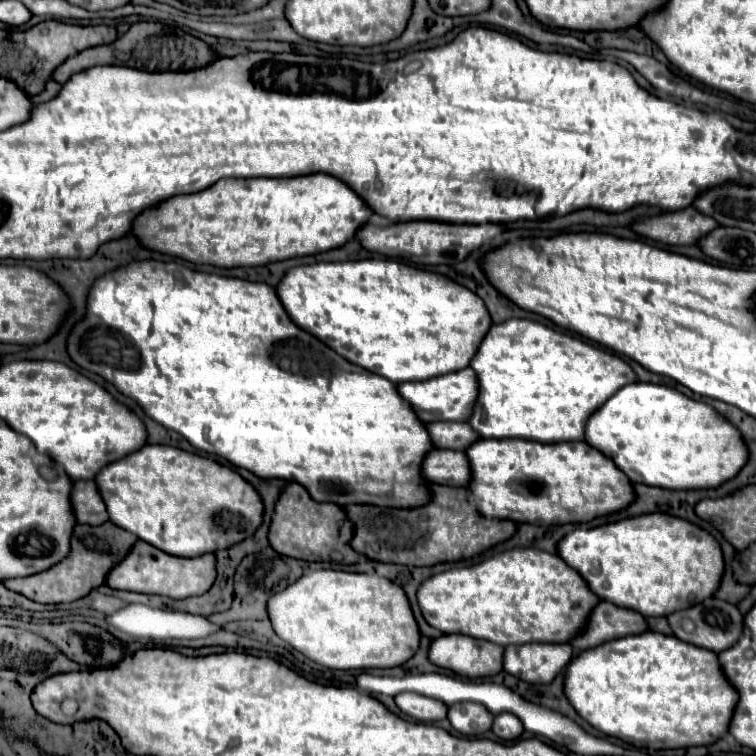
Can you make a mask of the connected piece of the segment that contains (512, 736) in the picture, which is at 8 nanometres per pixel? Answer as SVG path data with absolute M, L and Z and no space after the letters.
M504 712L494 718L492 732L502 740L516 740L524 732L524 728L522 728L522 722L514 714Z

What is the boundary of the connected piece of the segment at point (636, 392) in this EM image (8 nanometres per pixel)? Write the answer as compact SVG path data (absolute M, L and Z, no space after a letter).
M628 384L620 388L612 398L608 398L596 412L590 414L584 428L584 440L610 458L630 482L658 486L668 490L696 490L696 488L716 488L724 480L738 474L746 464L748 452L746 444L736 426L716 414L708 404L686 398L684 394L656 384Z

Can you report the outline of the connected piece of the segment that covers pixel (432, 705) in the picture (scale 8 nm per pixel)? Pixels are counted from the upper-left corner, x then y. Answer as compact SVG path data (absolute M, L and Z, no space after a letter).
M404 692L398 694L394 698L396 706L408 714L410 718L418 720L418 722L438 722L446 718L446 710L448 706L442 704L440 700L432 700L428 696L420 696L420 694L412 694L412 692Z

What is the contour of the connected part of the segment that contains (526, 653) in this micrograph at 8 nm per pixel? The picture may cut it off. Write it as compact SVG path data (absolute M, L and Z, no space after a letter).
M530 642L520 646L506 646L502 668L530 684L548 684L572 658L570 644Z

